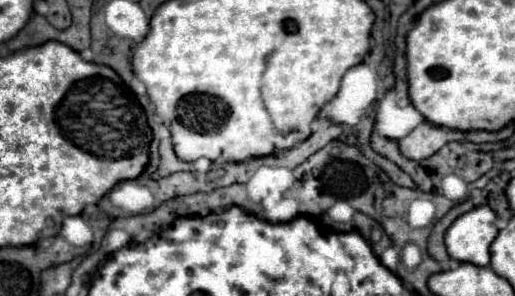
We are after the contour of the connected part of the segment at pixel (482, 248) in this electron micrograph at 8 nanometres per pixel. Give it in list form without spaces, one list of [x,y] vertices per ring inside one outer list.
[[[485,204],[475,206],[445,230],[447,254],[457,262],[489,266],[489,246],[497,232],[495,212]]]

